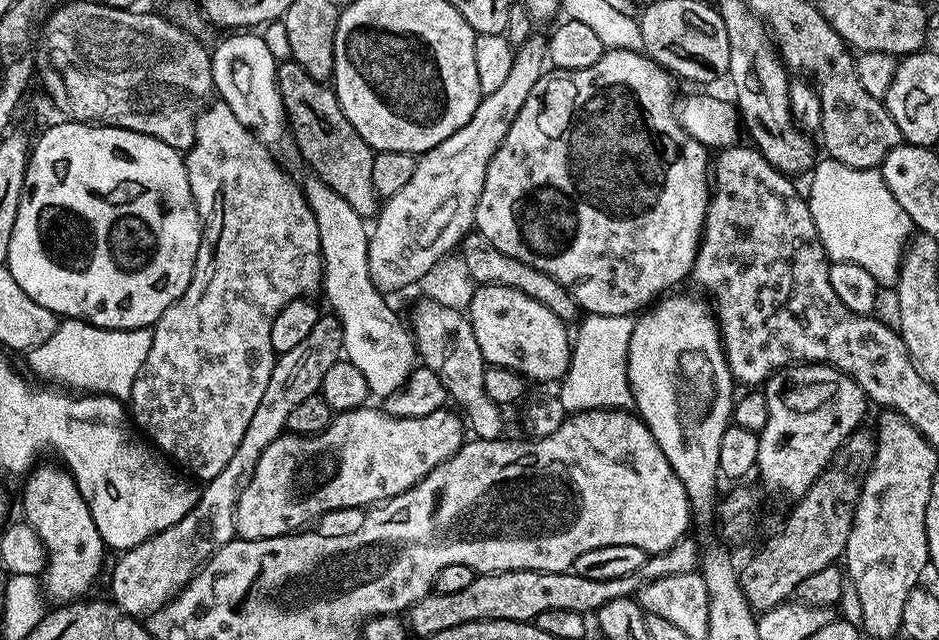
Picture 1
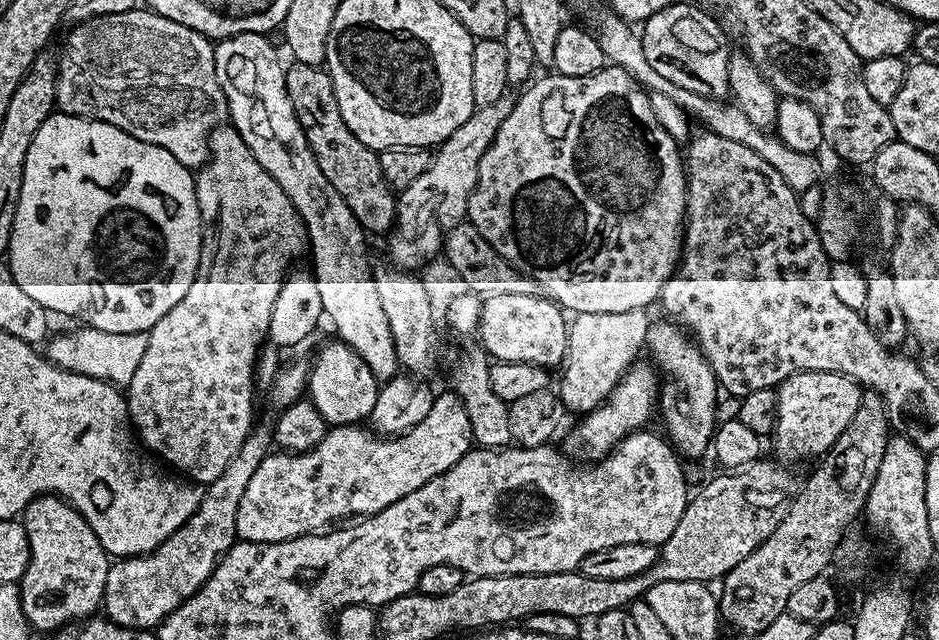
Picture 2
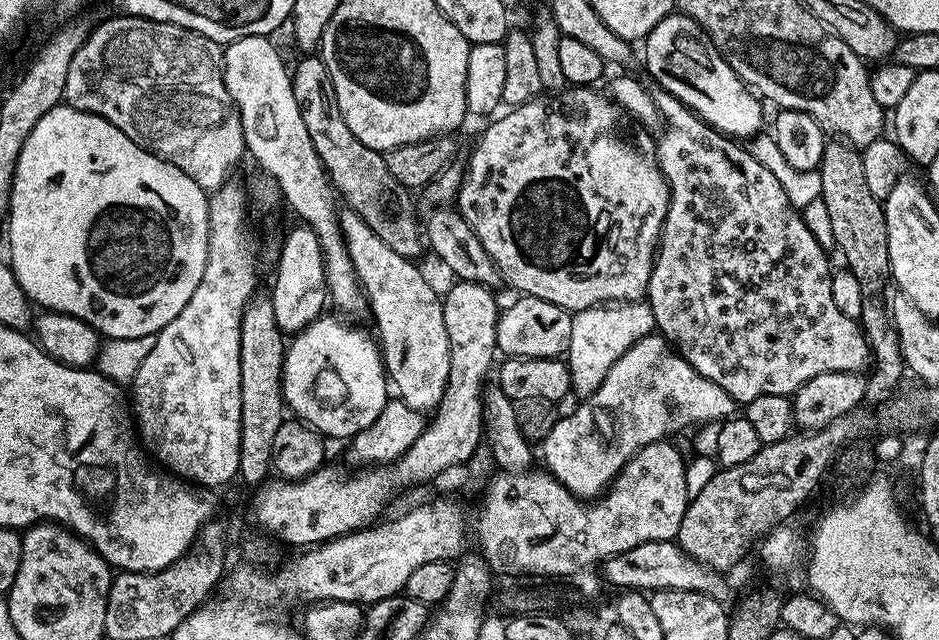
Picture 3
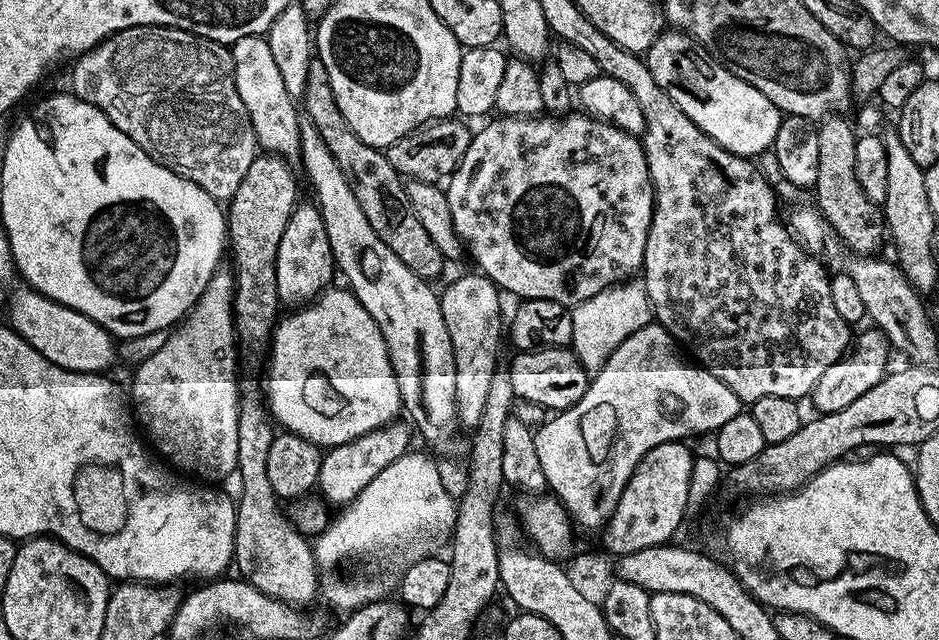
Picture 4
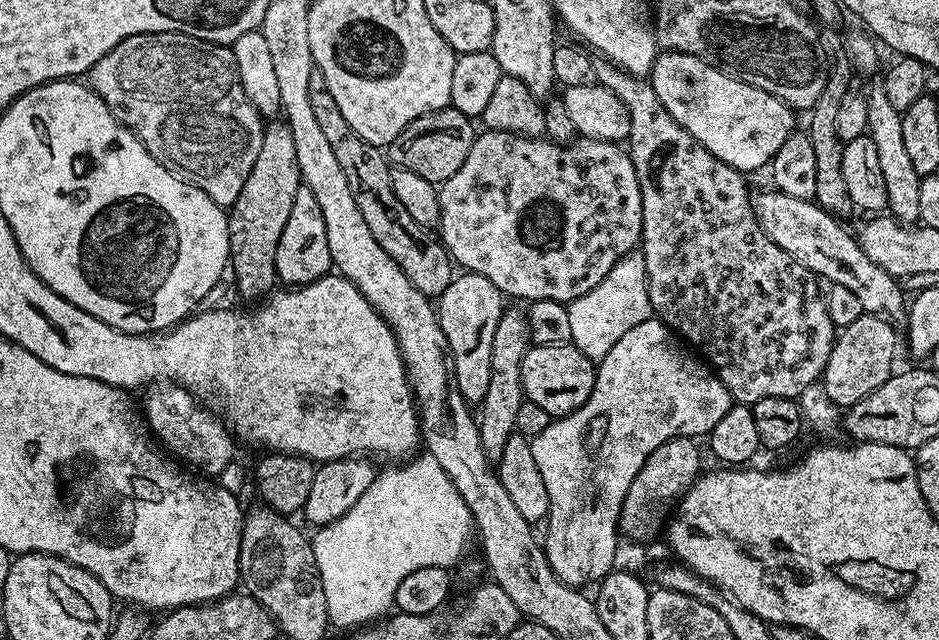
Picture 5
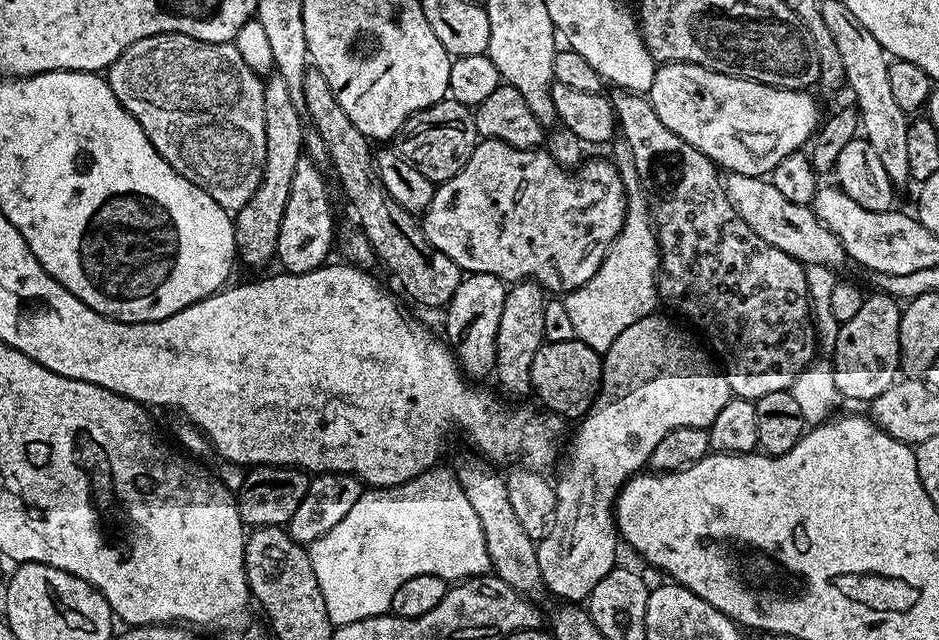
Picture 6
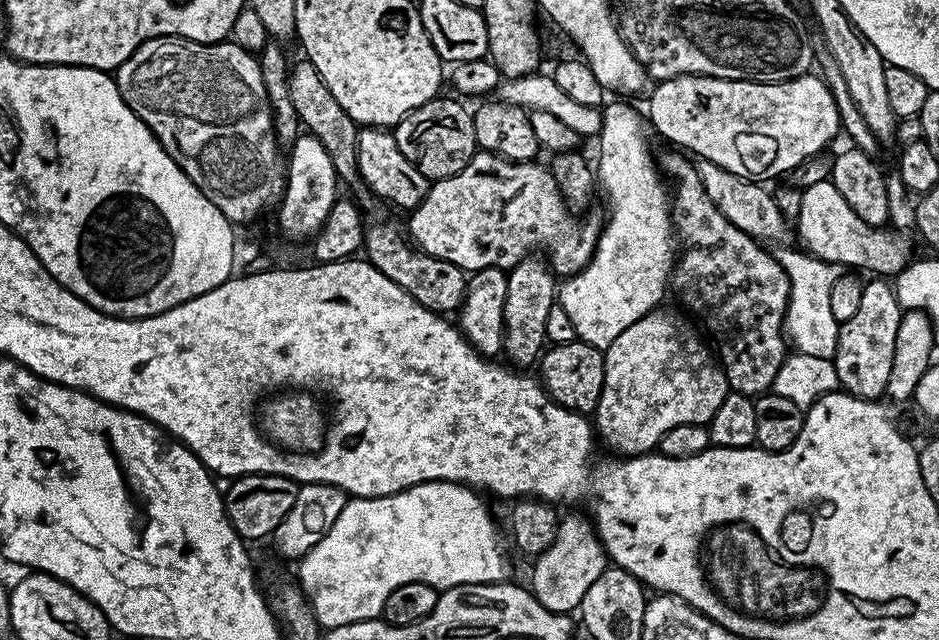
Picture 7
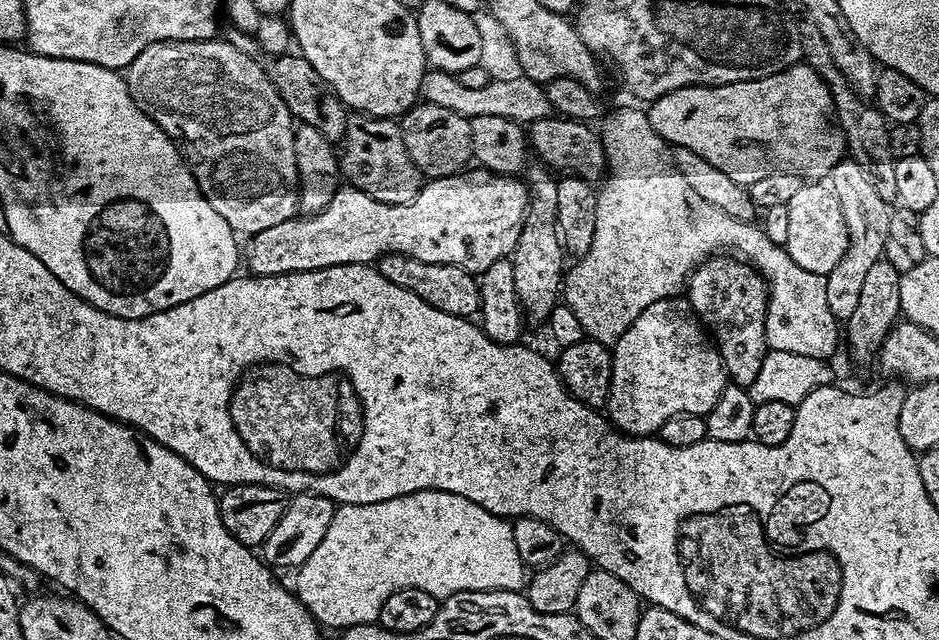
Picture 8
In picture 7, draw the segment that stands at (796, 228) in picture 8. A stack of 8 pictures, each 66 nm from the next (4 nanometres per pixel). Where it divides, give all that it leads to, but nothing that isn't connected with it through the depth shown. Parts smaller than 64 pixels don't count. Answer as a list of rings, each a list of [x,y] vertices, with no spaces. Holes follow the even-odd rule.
[[[831,179],[816,182],[801,191],[796,219],[803,249],[822,261],[839,264],[844,268],[856,266],[884,278],[895,276],[911,263],[913,254],[907,239],[909,237],[903,231],[870,225],[858,218]]]

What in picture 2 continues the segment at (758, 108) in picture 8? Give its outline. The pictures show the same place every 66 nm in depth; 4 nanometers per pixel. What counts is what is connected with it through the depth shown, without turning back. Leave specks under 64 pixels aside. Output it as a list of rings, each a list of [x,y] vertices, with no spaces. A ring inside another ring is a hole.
[[[678,2],[674,6],[666,6],[666,10],[658,10],[658,14],[643,21],[642,39],[646,61],[654,70],[658,70],[662,78],[682,86],[685,90],[724,98],[729,95],[728,57],[730,55],[728,40],[724,37],[725,25],[723,23],[720,25],[711,11],[701,8],[696,4]]]

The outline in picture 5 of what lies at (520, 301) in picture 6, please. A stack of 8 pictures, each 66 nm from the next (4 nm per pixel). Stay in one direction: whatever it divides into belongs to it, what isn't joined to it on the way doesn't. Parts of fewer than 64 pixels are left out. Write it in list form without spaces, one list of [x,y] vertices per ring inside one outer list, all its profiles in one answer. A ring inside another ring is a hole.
[[[505,307],[502,318],[498,318],[498,327],[494,330],[490,346],[490,386],[486,386],[486,394],[478,404],[482,450],[490,462],[500,461],[502,450],[506,450],[506,442],[517,431],[516,419],[520,416],[520,407],[526,404],[522,390],[522,358],[526,358],[531,339],[527,311],[523,307]]]

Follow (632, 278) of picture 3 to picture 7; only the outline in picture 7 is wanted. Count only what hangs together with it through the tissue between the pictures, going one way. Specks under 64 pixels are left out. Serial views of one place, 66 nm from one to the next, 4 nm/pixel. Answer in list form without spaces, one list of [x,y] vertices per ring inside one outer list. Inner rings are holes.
[[[478,150],[470,158],[470,162],[462,170],[458,170],[458,174],[454,174],[445,180],[435,181],[429,187],[426,198],[416,208],[411,209],[409,220],[406,220],[406,231],[414,241],[417,248],[421,248],[426,254],[430,254],[434,258],[442,258],[446,262],[450,262],[454,266],[464,269],[465,273],[471,274],[482,270],[483,268],[503,268],[505,270],[513,268],[519,260],[527,260],[541,248],[543,255],[546,257],[553,273],[557,277],[567,278],[580,272],[587,264],[592,261],[592,255],[596,253],[596,243],[600,241],[600,230],[602,227],[601,217],[588,216],[584,221],[575,220],[573,209],[565,204],[562,194],[558,190],[558,186],[554,182],[551,171],[547,167],[544,168],[540,162],[529,162],[526,160],[507,160],[501,156],[496,156],[492,152]]]

